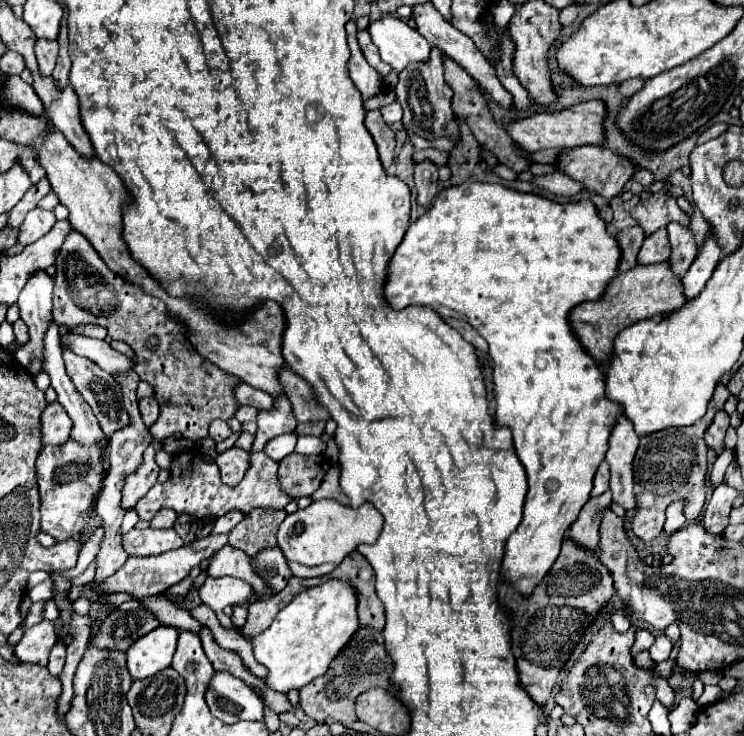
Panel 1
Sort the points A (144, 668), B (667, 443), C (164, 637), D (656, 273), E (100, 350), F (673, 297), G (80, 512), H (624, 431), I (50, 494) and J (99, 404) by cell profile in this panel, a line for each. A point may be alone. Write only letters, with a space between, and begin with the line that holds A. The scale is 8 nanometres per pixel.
A C
B
D F
E
G I
H
J

